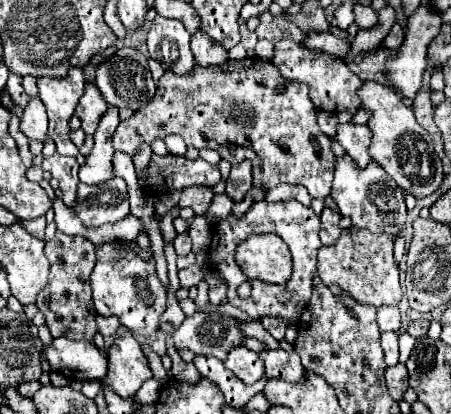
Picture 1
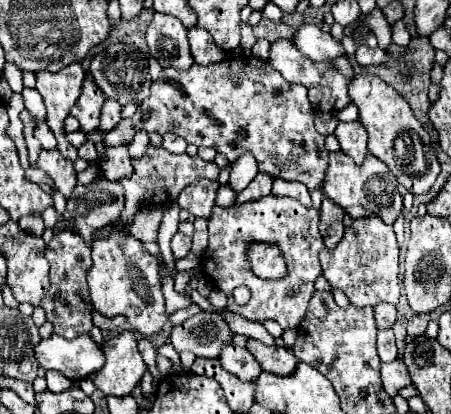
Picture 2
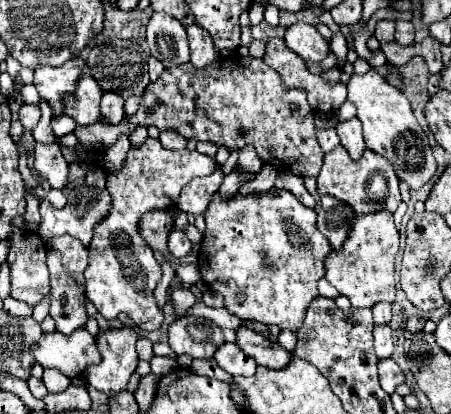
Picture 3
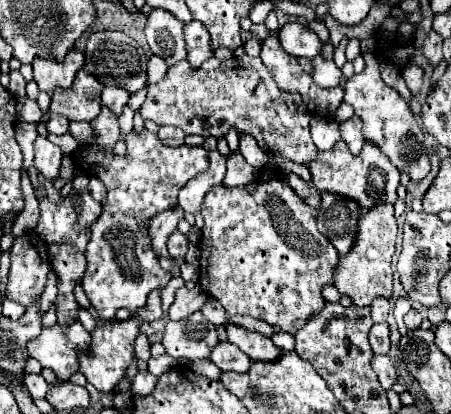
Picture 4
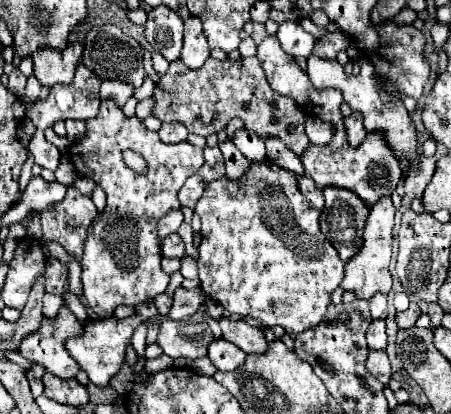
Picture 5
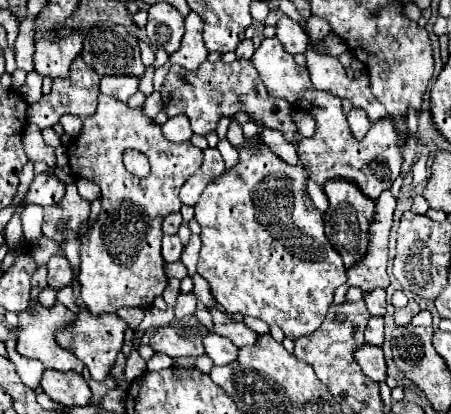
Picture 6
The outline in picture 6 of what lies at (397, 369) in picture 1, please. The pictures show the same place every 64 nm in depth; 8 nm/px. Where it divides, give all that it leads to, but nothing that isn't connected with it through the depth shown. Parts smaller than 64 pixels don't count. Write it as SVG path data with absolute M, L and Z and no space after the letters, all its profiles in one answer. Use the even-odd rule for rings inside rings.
M364 344L364 346L356 348L354 358L356 358L356 362L362 368L362 372L368 378L372 378L374 382L384 382L384 378L386 378L386 362L384 362L382 348Z

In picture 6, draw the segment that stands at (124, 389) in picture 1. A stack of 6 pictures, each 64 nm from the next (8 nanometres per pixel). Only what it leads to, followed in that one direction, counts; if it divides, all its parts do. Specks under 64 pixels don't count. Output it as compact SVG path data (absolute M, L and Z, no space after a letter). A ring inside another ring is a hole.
M80 306L80 312L76 314L76 320L72 324L68 324L66 328L54 332L54 334L56 334L56 342L62 348L68 348L70 352L74 352L84 362L84 366L90 370L90 376L100 382L108 376L108 372L114 366L114 360L116 360L116 354L122 346L126 328L128 328L128 324L122 318L118 318L116 314L94 316L84 306Z

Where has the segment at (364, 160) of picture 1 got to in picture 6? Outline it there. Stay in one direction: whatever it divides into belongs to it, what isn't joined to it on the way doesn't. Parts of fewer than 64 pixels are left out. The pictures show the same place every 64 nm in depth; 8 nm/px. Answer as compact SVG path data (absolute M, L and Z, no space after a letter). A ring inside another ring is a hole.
M352 108L352 112L348 114L348 124L350 124L350 130L356 138L362 138L368 128L370 128L370 120L368 120L368 114L360 108Z

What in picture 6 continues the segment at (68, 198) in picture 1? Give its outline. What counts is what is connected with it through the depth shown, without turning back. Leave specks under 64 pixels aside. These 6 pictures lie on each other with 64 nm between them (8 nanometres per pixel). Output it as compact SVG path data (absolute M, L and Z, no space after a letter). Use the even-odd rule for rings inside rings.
M28 124L24 128L24 134L22 134L22 144L24 144L24 152L28 156L28 160L32 162L46 162L50 168L54 168L54 162L56 162L56 156L54 156L54 148L46 146L44 140L42 140L42 134L40 134L40 128L36 128L36 124Z

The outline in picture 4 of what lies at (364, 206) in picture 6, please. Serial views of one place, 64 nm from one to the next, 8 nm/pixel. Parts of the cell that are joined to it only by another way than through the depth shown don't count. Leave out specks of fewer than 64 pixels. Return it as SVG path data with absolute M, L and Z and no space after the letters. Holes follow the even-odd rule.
M332 192L322 194L318 228L334 244L340 256L346 256L352 250L352 244L356 242L360 212L362 210L356 200L348 200Z

